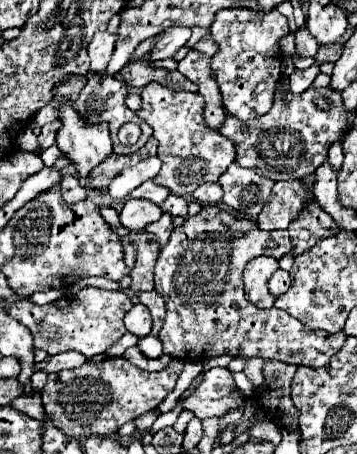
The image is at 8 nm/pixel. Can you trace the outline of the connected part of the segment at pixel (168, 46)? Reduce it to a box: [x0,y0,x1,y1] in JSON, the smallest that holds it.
[149,28,191,60]

